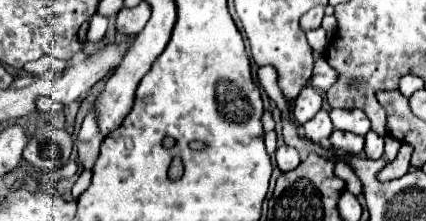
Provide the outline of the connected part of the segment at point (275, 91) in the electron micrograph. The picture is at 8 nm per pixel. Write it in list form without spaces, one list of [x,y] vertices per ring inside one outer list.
[[[264,65],[264,67],[258,69],[258,81],[260,81],[260,85],[264,87],[264,91],[268,93],[268,97],[270,97],[280,109],[288,107],[286,101],[282,101],[282,97],[280,97],[280,87],[276,85],[276,71],[274,71],[270,65]]]

